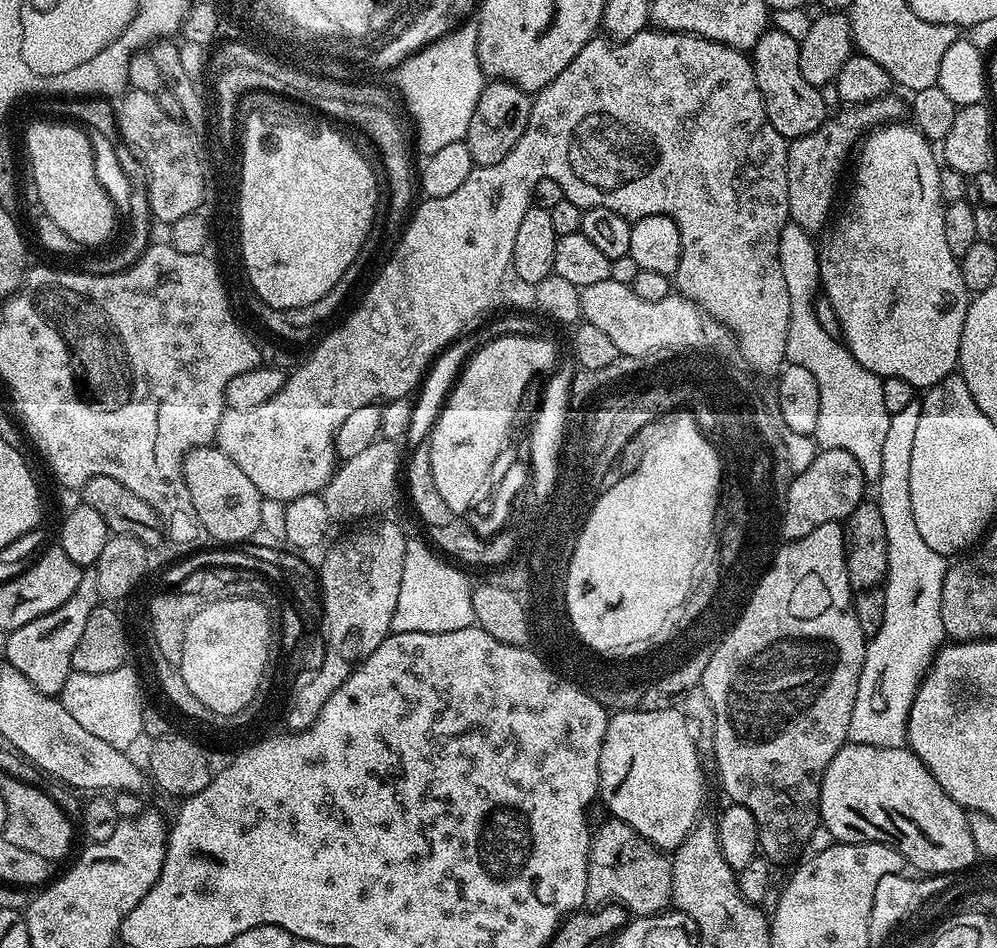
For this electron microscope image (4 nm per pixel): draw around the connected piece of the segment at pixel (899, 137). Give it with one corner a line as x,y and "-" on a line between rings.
908,122
881,124
871,129
863,137
858,148
860,157
856,160
856,177
852,180
852,193
848,196
848,205
845,206
844,213
840,217
837,215
831,221
830,227
823,237
823,239
825,238
824,244
822,240
818,248
822,292
830,302
830,306
834,306
834,314
838,314
840,336
843,343
847,344
849,350
854,354
854,358
858,362
862,362
862,366
866,366
866,370
870,370
875,376
902,378
906,382
910,382
910,386
917,390
932,388
957,371
960,363
962,330
964,329
970,303
968,287
966,282
962,282
960,261
954,254
950,254
950,246
946,243
946,226
944,225
946,205
940,193
940,169
942,164
937,153
936,156
932,153
932,148
934,148
933,141
927,140
916,127

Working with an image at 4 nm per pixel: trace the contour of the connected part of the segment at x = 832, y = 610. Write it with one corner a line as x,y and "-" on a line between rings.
826,522
806,534
806,538
788,541
789,548
785,548
776,561
775,571
771,575
765,575
763,583
753,594
753,602
748,609
747,616
740,621
740,627
728,639
724,648
720,648
714,658
706,665
706,670
701,676
699,687
703,688
706,698
710,698
710,706
714,706
714,718
716,726
711,733
712,752
716,755
716,772
720,775
720,788
729,797
731,803
746,806
750,814
754,814
756,825
760,828
759,851
773,865
791,865
797,859
796,855
808,844
808,839
816,832
816,827
821,827
820,819
820,791
822,790
822,778
826,774
826,766
838,754
838,750
844,747
848,740
850,730
850,718
854,714
854,698
858,694
858,678
862,674
862,662
864,661
864,649
866,637
862,634
862,626
858,626
858,614
856,613
856,601
854,589
847,574
847,560
844,553
844,529
840,524

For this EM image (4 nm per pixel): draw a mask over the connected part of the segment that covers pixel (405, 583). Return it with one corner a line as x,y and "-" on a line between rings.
414,538
408,540
402,566
402,586
398,590
398,606
392,619
392,632
445,632
473,627
476,615
470,583
458,569
451,568
452,564
447,559
441,558
424,540
423,542

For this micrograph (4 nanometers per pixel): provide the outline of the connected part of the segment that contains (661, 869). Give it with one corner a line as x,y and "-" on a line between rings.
615,818
592,832
588,855
588,898
592,906
622,904
636,916
654,916
672,904
672,861
640,832

